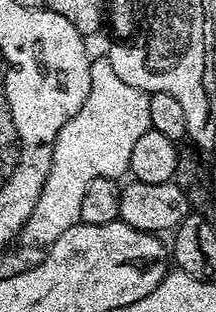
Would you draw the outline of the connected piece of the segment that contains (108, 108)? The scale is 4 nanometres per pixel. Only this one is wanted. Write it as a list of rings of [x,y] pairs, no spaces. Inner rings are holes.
[[[95,56],[90,63],[90,74],[92,83],[88,87],[88,99],[84,99],[84,107],[80,107],[80,111],[76,111],[76,115],[68,119],[68,123],[64,123],[64,127],[54,141],[46,182],[36,199],[36,207],[32,207],[20,234],[20,241],[23,245],[49,247],[52,243],[56,243],[56,239],[60,239],[60,235],[64,235],[64,231],[68,231],[68,227],[79,224],[80,203],[88,183],[92,183],[92,179],[97,177],[122,179],[123,176],[125,178],[130,168],[132,147],[136,147],[140,135],[144,135],[151,129],[148,119],[147,94],[136,87],[128,87],[128,83],[120,79],[120,75],[112,71],[109,56]]]

